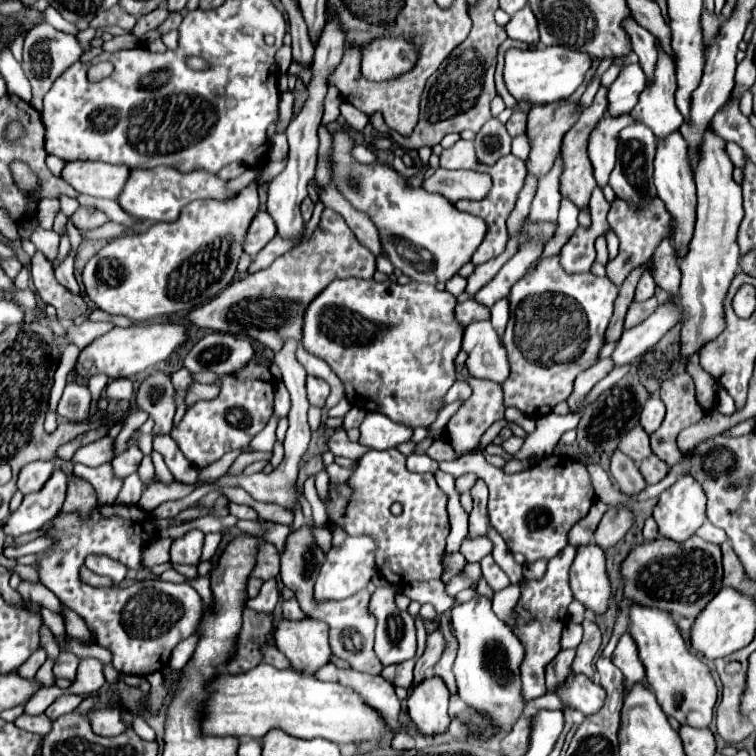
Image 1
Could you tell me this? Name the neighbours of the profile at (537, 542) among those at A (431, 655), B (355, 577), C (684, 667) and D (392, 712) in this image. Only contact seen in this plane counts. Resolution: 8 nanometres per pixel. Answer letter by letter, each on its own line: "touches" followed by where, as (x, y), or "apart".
A: apart
B: apart
C: apart
D: apart

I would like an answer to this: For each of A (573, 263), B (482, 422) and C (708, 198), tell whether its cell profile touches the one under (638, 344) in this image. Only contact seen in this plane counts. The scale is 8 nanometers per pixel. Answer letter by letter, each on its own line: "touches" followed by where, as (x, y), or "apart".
A: apart
B: apart
C: touches (680, 313)

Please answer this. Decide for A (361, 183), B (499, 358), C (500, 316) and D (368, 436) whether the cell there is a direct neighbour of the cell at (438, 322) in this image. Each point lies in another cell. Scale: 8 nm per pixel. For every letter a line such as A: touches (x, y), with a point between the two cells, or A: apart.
A: touches (423, 282)
B: touches (461, 338)
C: apart
D: touches (390, 419)

